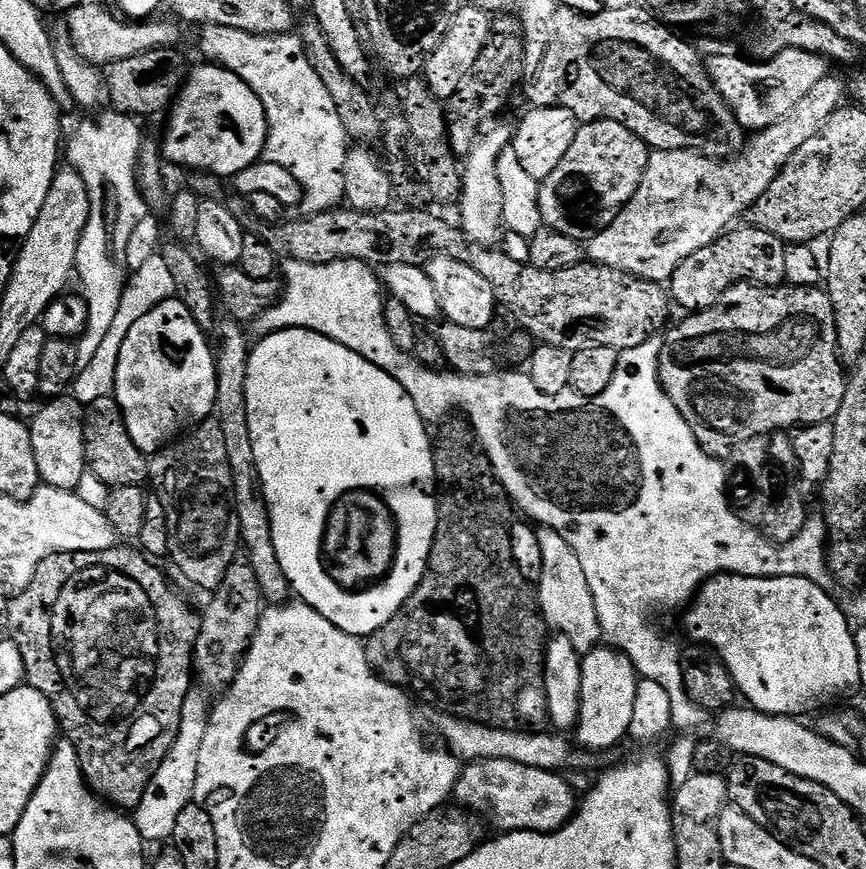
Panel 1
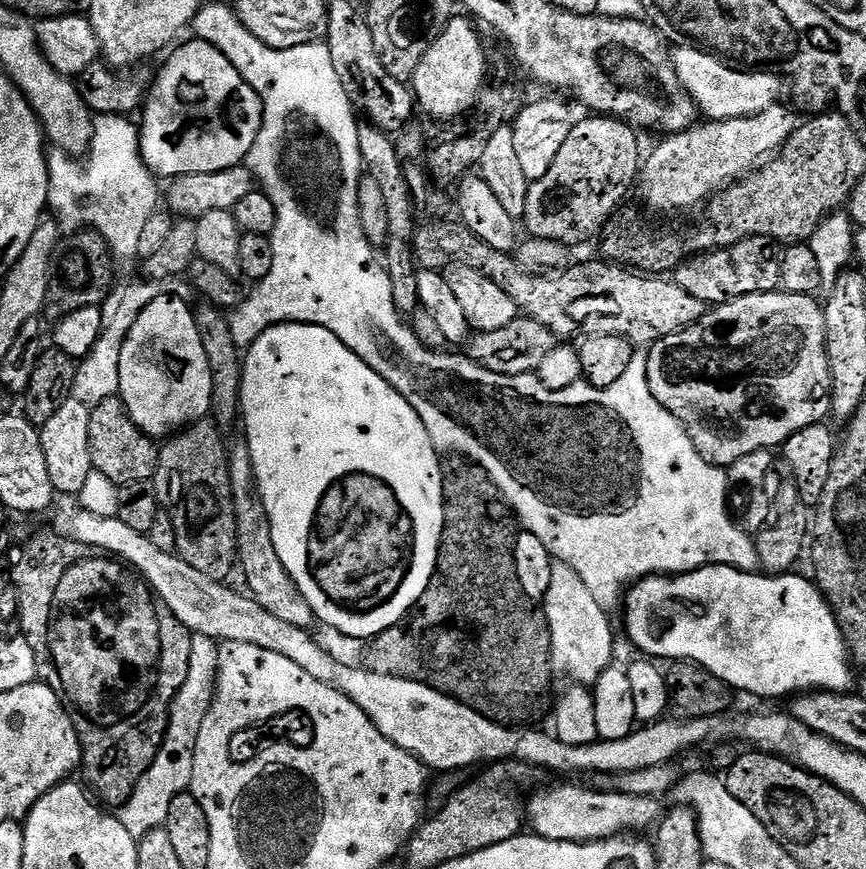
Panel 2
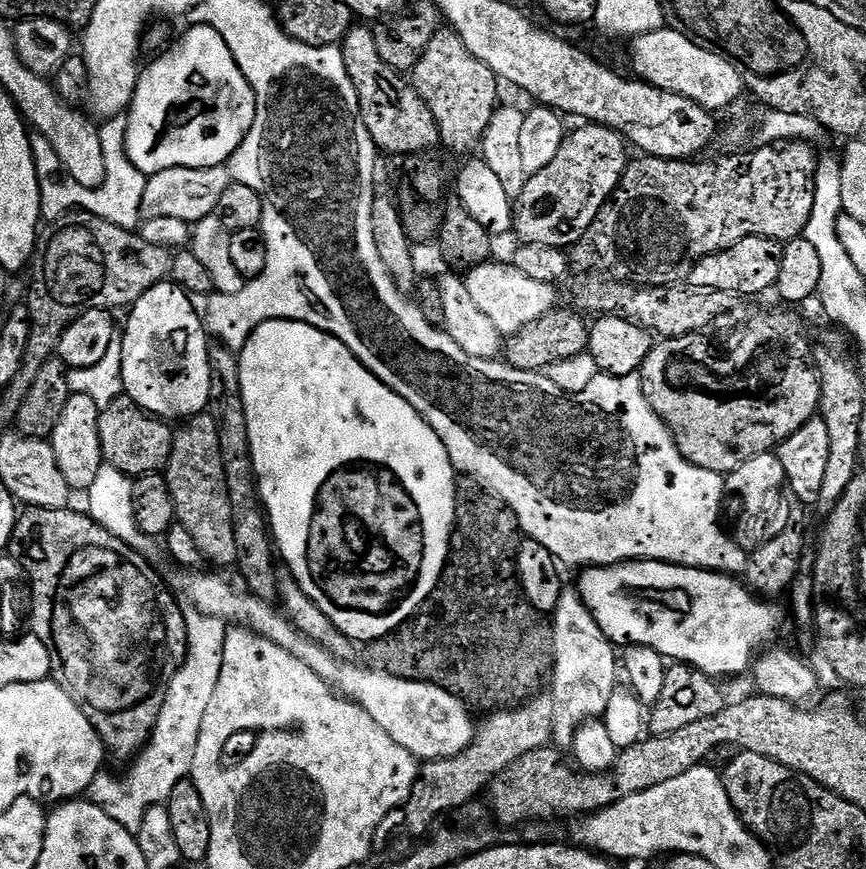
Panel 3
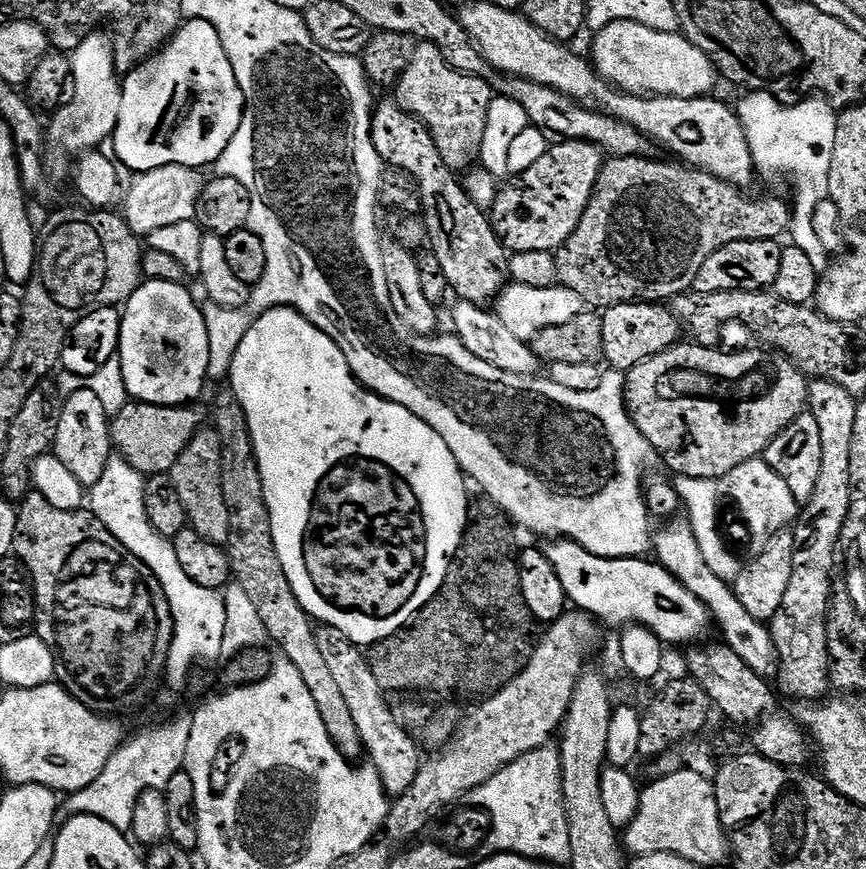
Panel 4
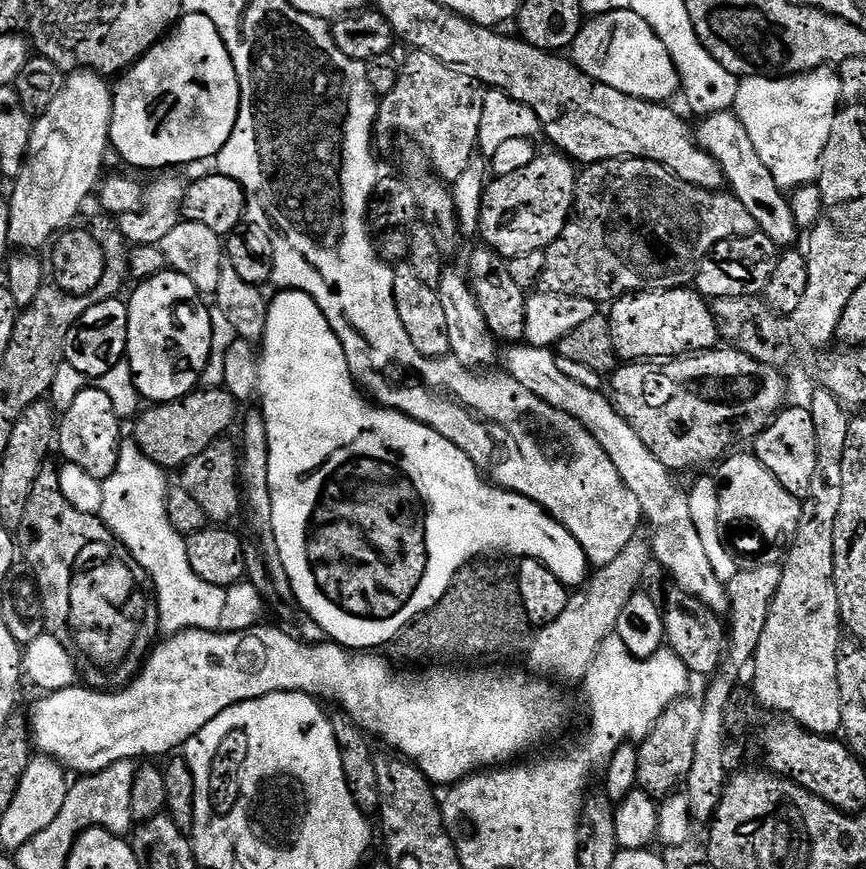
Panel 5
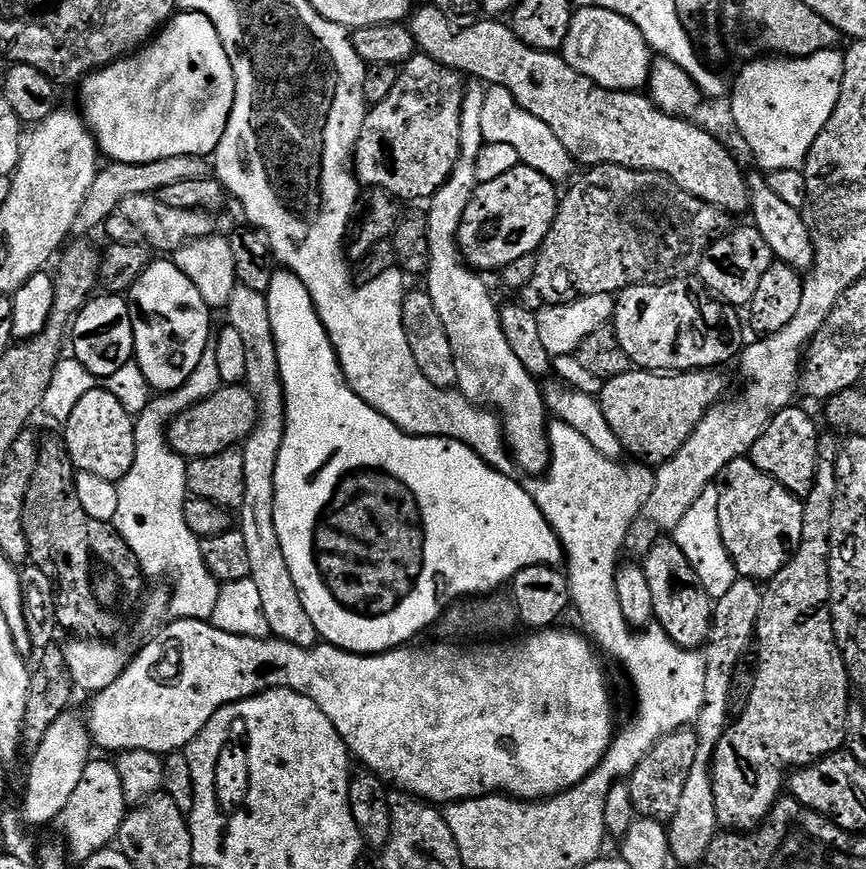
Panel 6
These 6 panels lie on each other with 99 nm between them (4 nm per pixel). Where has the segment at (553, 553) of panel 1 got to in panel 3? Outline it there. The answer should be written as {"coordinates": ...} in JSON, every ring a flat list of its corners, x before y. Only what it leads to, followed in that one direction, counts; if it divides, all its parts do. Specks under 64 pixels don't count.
{"coordinates":[[561,591,556,610,551,613,552,670,550,695,552,697,552,740,555,747,568,750,581,724,603,717,610,694,618,687,618,652,602,634,598,622,585,606,579,591]]}

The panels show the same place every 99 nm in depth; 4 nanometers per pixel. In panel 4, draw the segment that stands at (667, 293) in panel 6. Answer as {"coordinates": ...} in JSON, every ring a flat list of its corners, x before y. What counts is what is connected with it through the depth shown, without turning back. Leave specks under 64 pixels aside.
{"coordinates":[[633,302,616,304,602,312,603,359,608,360,607,367,612,370,627,370,643,360,649,360,659,352,665,352,681,339,682,325,671,307,660,302]]}

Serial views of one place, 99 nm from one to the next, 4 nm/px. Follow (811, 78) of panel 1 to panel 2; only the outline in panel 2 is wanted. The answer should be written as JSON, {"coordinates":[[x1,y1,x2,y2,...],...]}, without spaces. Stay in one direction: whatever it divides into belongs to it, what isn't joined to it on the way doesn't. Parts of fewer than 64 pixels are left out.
{"coordinates":[[680,46,672,52,674,70,678,70,678,78,682,86,692,96,692,101,696,104,701,113,704,112,709,121,729,120,730,118,746,118,754,114,762,114,770,106,774,106,781,99,780,95,785,95,786,84,779,75,767,70,737,70,731,63,725,62,695,46]]}

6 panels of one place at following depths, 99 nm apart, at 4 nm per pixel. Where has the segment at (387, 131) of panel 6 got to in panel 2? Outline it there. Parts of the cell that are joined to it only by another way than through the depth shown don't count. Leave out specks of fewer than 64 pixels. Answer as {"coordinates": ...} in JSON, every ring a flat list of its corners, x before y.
{"coordinates":[[453,15,452,21,432,43,430,50,426,50,422,62,418,62,418,70,412,75,410,87,417,105,421,109,425,108,436,120,452,122,471,112,476,107,480,89,486,83,484,44,480,41,480,32,475,26,477,27,467,15]]}

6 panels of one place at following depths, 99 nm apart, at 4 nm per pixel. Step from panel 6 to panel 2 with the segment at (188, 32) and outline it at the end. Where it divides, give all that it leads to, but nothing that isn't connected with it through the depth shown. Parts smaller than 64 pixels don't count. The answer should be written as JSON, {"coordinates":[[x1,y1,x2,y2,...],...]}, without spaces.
{"coordinates":[[195,38,181,48,171,49,172,57,155,73,150,91,142,104,144,121,139,121,140,153,149,173,175,178,190,174,214,174,218,170,241,167,260,133,264,121,264,103,238,74,238,70,212,44]]}

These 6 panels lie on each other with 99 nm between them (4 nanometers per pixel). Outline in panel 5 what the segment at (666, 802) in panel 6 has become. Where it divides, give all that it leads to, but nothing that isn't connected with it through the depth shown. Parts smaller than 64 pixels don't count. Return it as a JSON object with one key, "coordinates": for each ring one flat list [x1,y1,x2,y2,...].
{"coordinates":[[683,698,674,701,654,722,652,729,638,744,638,788,653,798,667,798,685,783,694,761,694,746,698,737,698,726,702,722,703,703,699,699]]}

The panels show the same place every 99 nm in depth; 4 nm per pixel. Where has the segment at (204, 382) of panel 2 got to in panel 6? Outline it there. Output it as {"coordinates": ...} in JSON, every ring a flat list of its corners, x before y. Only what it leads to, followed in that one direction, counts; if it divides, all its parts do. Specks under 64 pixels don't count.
{"coordinates":[[156,258,149,263,148,268,134,282,134,286,127,293,126,299,132,310,132,325,134,326,134,363,146,374,148,385,157,393,175,393,185,387,184,383,196,372,196,367,204,364,204,353,209,351,210,337,213,335,212,316,208,303,198,294,194,282,178,270,171,259]]}

